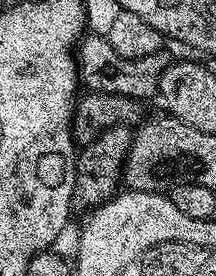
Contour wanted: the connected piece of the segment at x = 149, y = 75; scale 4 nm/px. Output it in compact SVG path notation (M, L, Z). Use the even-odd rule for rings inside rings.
M86 35L75 49L80 83L90 92L130 96L132 100L145 102L148 96L158 95L157 87L161 75L171 62L171 56L168 56L167 52L162 50L155 54L147 54L147 58L123 58L123 54L115 54L111 42L106 37Z

